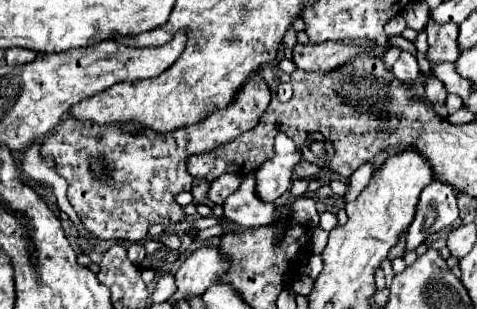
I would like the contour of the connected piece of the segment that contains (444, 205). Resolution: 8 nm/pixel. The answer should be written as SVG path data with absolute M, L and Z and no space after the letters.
M432 181L420 195L416 217L406 231L406 253L426 241L430 233L450 227L458 219L456 191L452 185Z

